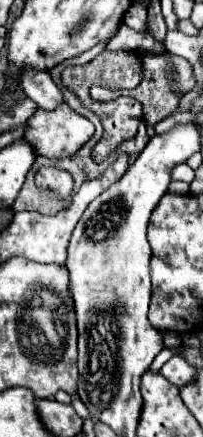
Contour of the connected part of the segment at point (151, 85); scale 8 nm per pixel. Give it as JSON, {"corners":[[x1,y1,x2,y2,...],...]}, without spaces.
{"corners":[[145,52,135,54,141,58,143,66,143,80,137,88,133,90,105,90,97,86,93,90,95,100,113,100,119,96,133,96,143,104,143,116,145,116,145,126,153,126,173,114,179,106,179,96,173,96,169,88,169,80,165,80,165,68,171,64,173,56,149,56]]}

